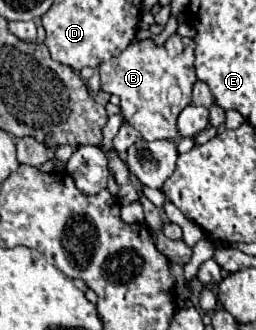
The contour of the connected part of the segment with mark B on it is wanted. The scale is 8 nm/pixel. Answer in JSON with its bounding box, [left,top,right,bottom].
[98,34,198,140]

